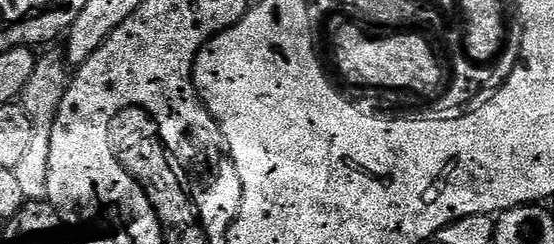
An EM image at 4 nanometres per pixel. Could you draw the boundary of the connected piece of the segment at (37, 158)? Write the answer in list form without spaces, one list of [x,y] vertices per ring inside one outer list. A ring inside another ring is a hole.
[[[50,52],[35,61],[32,76],[22,90],[20,100],[25,109],[35,119],[34,139],[27,155],[18,165],[16,172],[19,183],[23,187],[27,201],[47,201],[48,192],[48,159],[51,155],[51,136],[54,127],[54,118],[58,114],[59,106],[63,102],[66,88],[69,86],[70,71],[65,55],[61,52]]]

